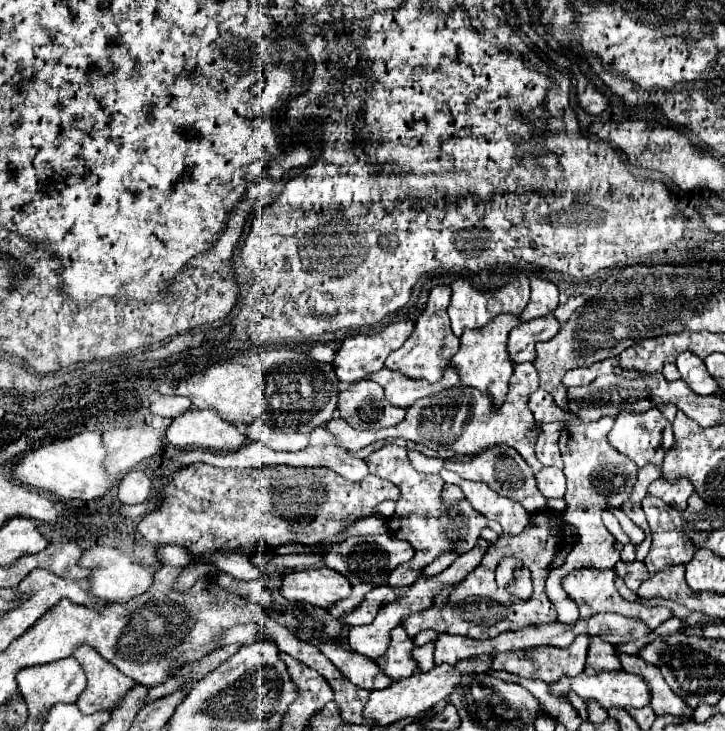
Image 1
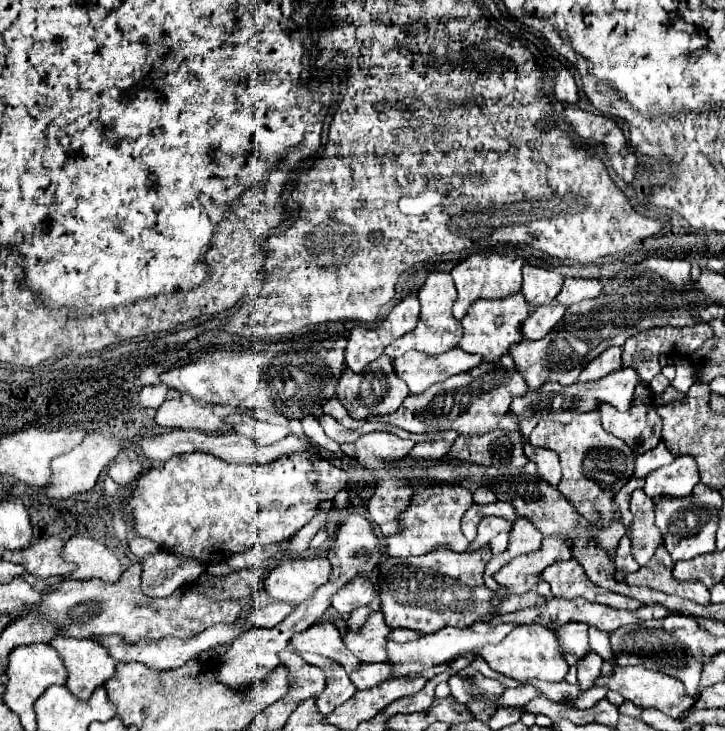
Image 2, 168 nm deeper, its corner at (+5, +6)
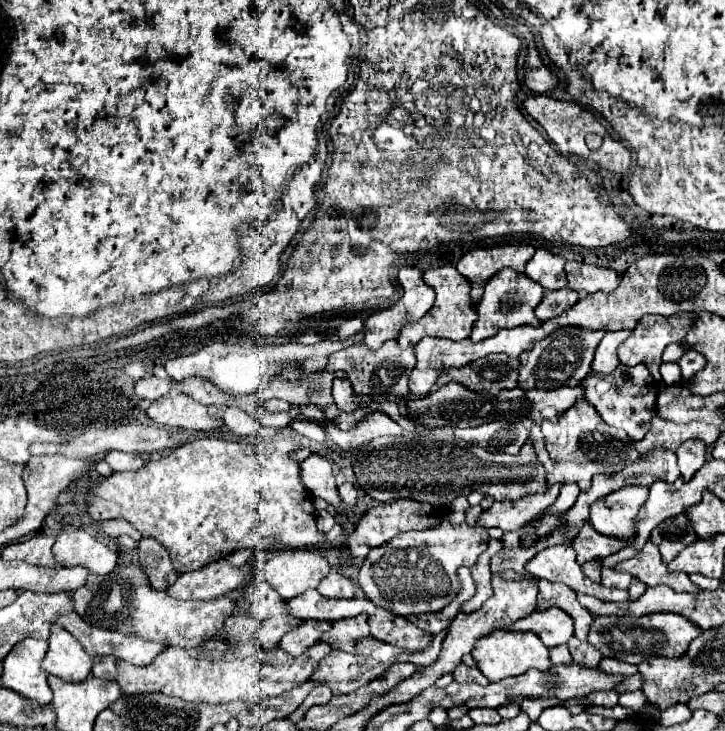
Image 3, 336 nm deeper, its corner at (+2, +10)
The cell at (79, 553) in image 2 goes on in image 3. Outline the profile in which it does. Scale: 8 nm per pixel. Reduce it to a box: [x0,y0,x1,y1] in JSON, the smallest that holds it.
[52,530,116,574]

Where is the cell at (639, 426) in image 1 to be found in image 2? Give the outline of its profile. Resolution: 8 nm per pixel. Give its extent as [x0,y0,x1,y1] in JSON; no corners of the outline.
[601,384,661,454]

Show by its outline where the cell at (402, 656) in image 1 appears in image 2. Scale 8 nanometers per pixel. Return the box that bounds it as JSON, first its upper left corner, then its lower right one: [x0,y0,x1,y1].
[343,612,391,662]

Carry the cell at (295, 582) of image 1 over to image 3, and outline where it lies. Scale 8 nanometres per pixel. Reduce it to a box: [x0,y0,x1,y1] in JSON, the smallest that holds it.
[254,547,330,600]

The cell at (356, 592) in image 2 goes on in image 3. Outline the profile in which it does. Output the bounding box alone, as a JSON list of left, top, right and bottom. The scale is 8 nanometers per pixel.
[316,570,354,598]

